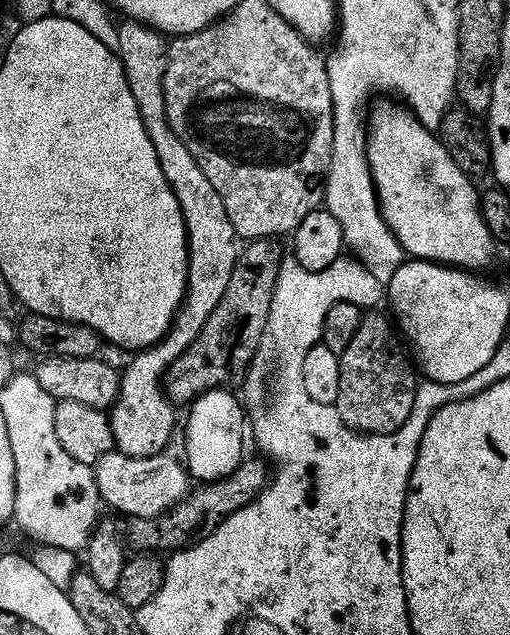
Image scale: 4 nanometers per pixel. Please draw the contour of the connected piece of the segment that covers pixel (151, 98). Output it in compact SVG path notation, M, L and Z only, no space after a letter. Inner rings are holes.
M125 21L119 27L121 34L121 50L119 52L120 62L124 66L124 71L128 77L130 90L134 92L134 100L138 100L138 110L142 112L142 120L146 124L146 130L154 148L158 152L158 158L162 164L162 170L170 180L170 186L178 196L178 202L184 212L184 219L188 224L188 250L190 253L188 270L188 293L184 300L184 305L179 314L176 315L174 328L168 331L167 338L159 346L152 346L149 350L139 351L136 358L125 369L120 382L120 399L110 411L112 420L112 431L116 441L116 450L119 453L130 456L131 458L153 458L159 454L165 453L172 442L172 437L176 434L176 413L177 407L165 394L165 374L168 368L174 364L179 357L187 352L191 345L203 334L207 321L214 315L214 310L222 302L223 296L230 285L230 280L234 277L236 265L240 260L242 253L241 243L238 241L238 235L230 216L226 212L226 204L210 184L206 172L194 160L190 148L182 144L178 132L170 126L168 112L166 108L166 92L164 91L164 77L168 71L168 59L170 57L170 42L159 30L153 30L151 26L143 26L141 22Z

